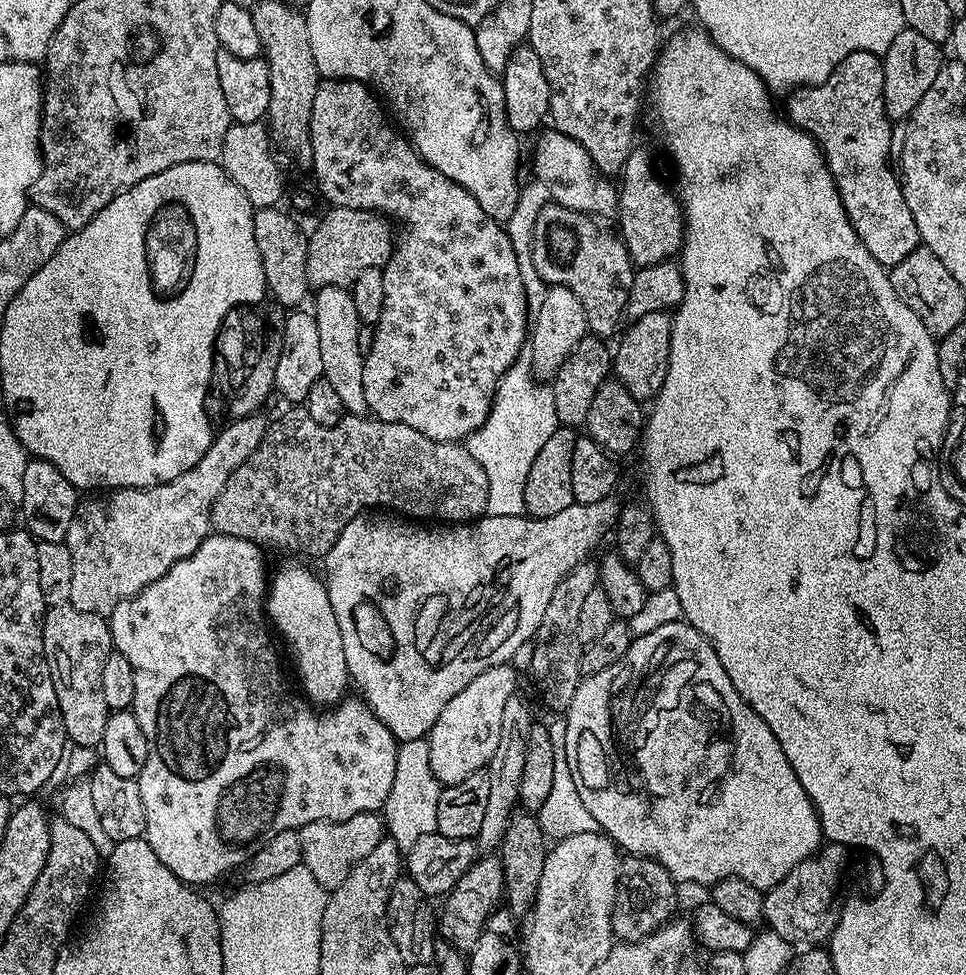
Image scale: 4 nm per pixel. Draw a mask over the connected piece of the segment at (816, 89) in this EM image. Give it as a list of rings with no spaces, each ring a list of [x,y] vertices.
[[[872,52],[850,54],[830,74],[825,84],[801,86],[791,93],[788,100],[787,119],[803,132],[809,132],[824,153],[824,161],[836,180],[836,189],[862,246],[874,254],[883,268],[891,270],[914,249],[921,247],[914,214],[906,206],[904,192],[900,189],[897,169],[892,154],[893,121],[889,120],[884,105],[884,61]]]

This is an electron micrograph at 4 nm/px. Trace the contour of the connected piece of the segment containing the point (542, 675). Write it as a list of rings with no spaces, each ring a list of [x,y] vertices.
[[[589,558],[574,566],[574,570],[570,570],[570,574],[566,574],[566,578],[558,582],[558,587],[546,606],[546,614],[542,614],[542,622],[531,641],[532,678],[545,706],[556,712],[554,714],[562,714],[568,710],[580,685],[584,649],[578,638],[578,617],[586,594],[590,594],[590,590],[597,588],[599,583],[600,569],[595,559]]]

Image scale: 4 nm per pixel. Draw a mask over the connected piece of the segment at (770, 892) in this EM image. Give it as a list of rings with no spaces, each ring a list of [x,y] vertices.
[[[831,842],[825,843],[823,847],[819,849],[819,851],[817,851],[815,854],[811,856],[806,857],[806,859],[804,859],[804,861],[801,862],[799,866],[799,871],[801,873],[804,872],[804,880],[802,877],[800,877],[801,873],[799,871],[795,871],[795,872],[791,872],[790,874],[786,874],[786,878],[782,878],[782,882],[778,882],[777,884],[775,884],[774,887],[767,889],[764,898],[764,907],[770,913],[770,920],[772,916],[772,924],[770,924],[771,931],[777,932],[777,934],[779,934],[779,936],[781,936],[782,938],[786,938],[789,944],[793,946],[799,945],[798,944],[799,940],[804,940],[804,939],[814,940],[810,942],[827,941],[828,937],[831,936],[832,931],[834,930],[834,926],[838,922],[838,918],[840,917],[840,909],[842,907],[842,904],[841,901],[839,902],[836,901],[836,891],[838,891],[840,888],[840,871],[842,871],[843,868],[846,867],[848,864],[848,852],[849,849],[845,847],[845,845],[834,844]]]

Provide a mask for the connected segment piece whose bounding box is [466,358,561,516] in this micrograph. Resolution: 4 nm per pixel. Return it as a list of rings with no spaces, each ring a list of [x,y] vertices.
[[[521,358],[513,362],[510,370],[500,379],[492,399],[492,409],[478,430],[469,434],[468,452],[482,466],[488,483],[488,510],[490,516],[523,516],[526,502],[526,478],[530,478],[530,466],[538,458],[538,450],[550,439],[550,434],[561,427],[554,410],[554,394],[547,383],[534,375],[531,363]]]

